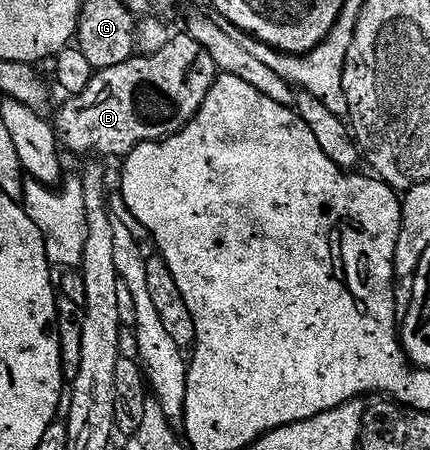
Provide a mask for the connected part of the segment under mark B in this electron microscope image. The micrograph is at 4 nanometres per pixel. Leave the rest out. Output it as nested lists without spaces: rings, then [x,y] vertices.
[[[188,35],[181,36],[171,36],[168,47],[156,51],[156,55],[135,55],[116,67],[97,70],[92,83],[88,83],[84,91],[67,96],[58,113],[58,121],[56,120],[59,142],[74,153],[94,153],[90,155],[97,155],[102,159],[122,159],[137,145],[162,141],[173,133],[179,133],[197,115],[198,108],[214,86],[215,79],[220,76],[216,63],[212,63],[212,55],[208,55],[208,51],[200,47],[196,39]]]

